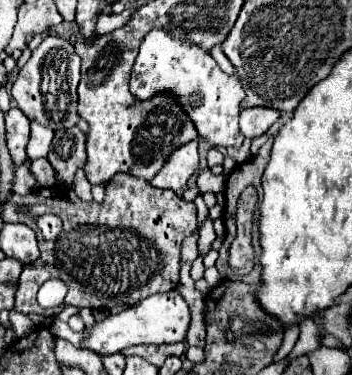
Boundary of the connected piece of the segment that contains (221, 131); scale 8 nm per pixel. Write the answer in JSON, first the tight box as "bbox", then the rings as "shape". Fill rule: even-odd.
{"bbox":[129,29,245,147],"shape":[[[161,29],[149,31],[139,47],[129,87],[137,99],[149,99],[155,93],[173,95],[195,123],[201,139],[213,147],[241,147],[243,135],[237,125],[241,111],[239,103],[245,97],[241,79],[223,73],[215,59],[201,47],[195,47],[195,43],[175,39]]]}

